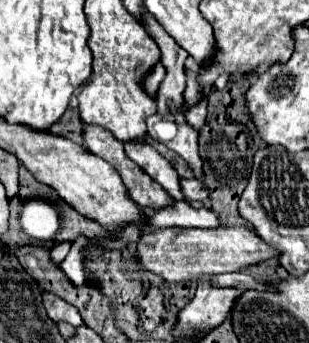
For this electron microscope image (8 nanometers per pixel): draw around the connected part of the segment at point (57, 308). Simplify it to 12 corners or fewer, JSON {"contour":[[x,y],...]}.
{"contour":[[43,293],[47,315],[73,327],[83,325],[75,307],[53,293]]}

